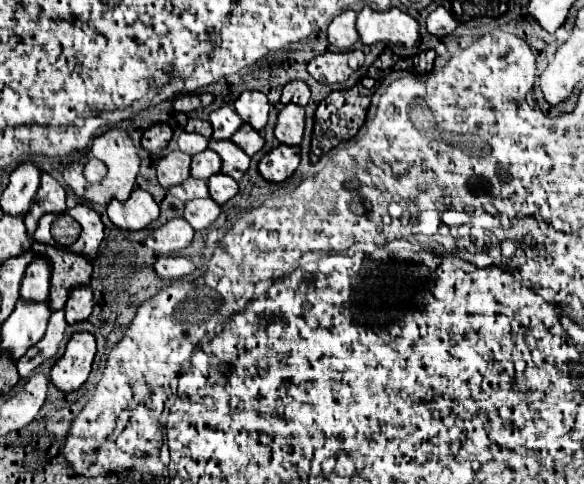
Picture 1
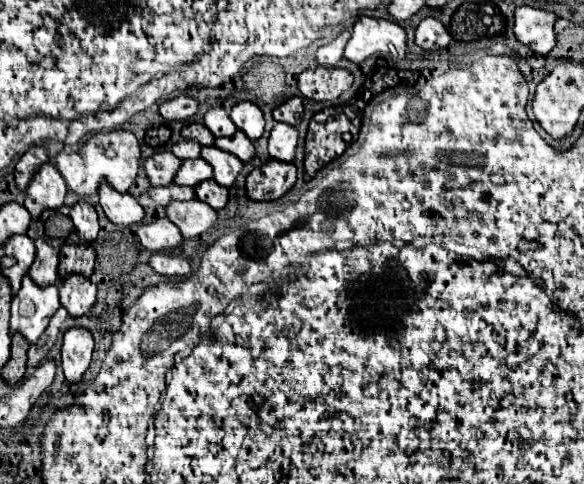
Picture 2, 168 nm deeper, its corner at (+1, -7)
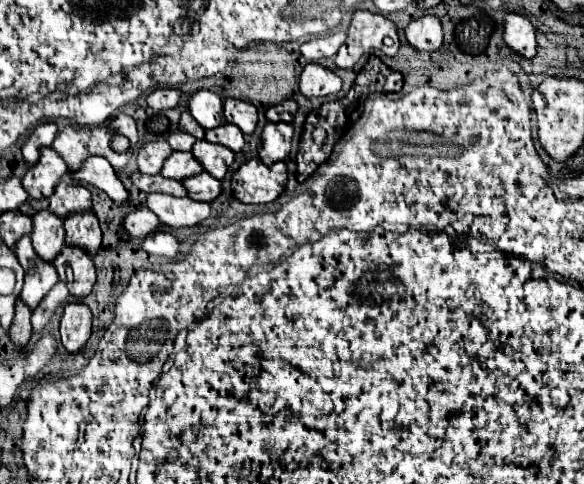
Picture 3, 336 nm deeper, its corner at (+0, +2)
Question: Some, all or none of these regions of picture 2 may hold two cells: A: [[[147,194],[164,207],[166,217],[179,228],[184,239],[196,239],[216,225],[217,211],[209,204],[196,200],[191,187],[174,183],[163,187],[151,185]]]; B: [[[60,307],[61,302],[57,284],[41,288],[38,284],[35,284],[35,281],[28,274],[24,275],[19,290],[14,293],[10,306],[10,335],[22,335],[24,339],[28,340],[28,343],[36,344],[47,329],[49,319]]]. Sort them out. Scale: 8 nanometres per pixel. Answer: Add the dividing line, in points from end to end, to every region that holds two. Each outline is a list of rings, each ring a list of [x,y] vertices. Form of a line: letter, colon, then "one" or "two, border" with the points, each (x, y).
A: two, border (195, 199), (173, 200), (164, 207)
B: one

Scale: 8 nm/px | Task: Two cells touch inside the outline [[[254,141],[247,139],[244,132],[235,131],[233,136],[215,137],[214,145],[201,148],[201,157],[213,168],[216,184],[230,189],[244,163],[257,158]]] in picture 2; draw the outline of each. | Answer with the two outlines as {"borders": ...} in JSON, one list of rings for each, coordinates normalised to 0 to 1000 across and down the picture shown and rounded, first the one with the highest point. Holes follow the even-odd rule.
{"borders":[[[[409,269],[402,271],[399,281],[390,283],[368,283],[366,300],[375,310],[384,310],[394,318],[406,322],[416,337],[428,335],[432,329],[440,326],[438,302],[435,291],[423,287],[418,273]]],[[[368,300],[346,304],[342,316],[342,326],[365,347],[363,370],[368,370],[368,378],[394,390],[418,345],[416,333]]]]}

